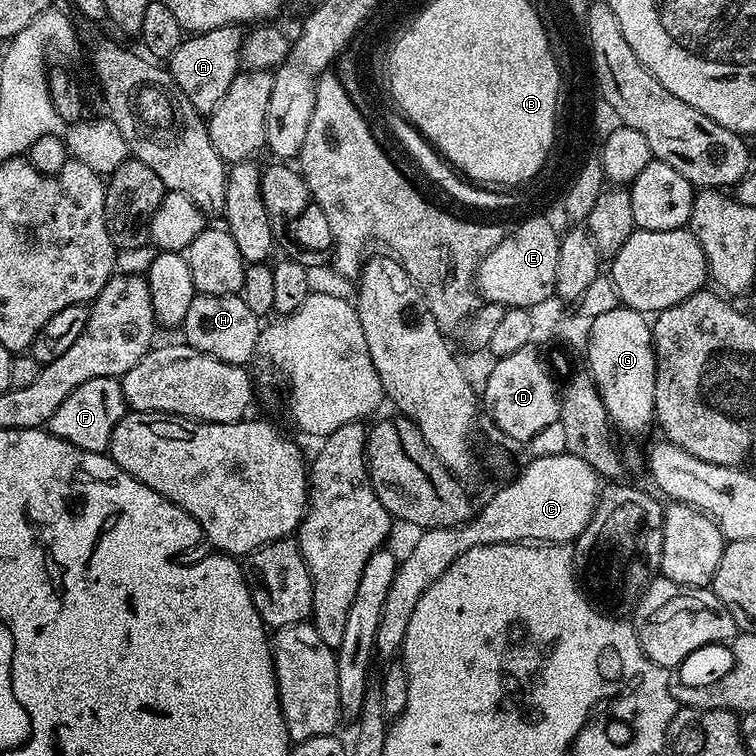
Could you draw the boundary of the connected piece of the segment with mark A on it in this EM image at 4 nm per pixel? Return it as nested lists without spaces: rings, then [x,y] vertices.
[[[227,24],[209,32],[189,35],[178,46],[178,50],[174,50],[174,54],[168,57],[168,73],[174,78],[178,90],[192,97],[194,110],[201,114],[211,114],[218,102],[226,98],[226,90],[230,90],[230,84],[242,71],[240,49],[244,46],[244,38],[245,33],[237,25]]]

